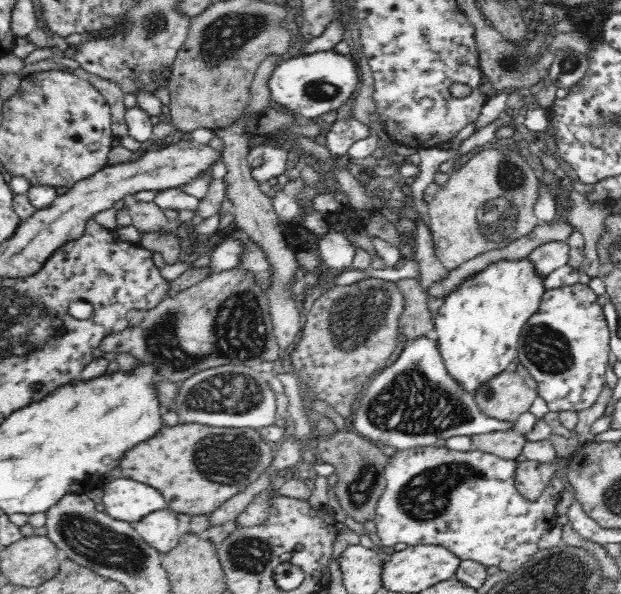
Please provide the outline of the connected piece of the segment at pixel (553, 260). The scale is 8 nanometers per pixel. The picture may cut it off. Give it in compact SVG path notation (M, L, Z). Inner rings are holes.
M549 241L537 247L528 257L527 261L533 265L535 272L545 279L549 273L568 264L571 248L566 242Z

